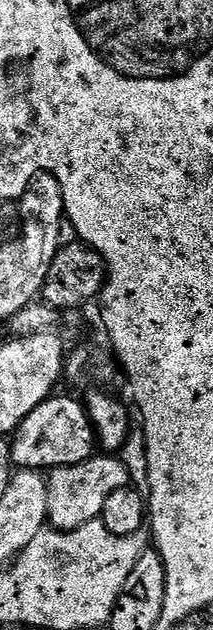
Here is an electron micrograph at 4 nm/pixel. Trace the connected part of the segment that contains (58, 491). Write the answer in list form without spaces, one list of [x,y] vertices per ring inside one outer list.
[[[107,453],[68,467],[52,467],[46,472],[47,523],[57,531],[72,531],[86,523],[96,522],[102,516],[105,497],[117,489],[128,486],[127,467]]]

